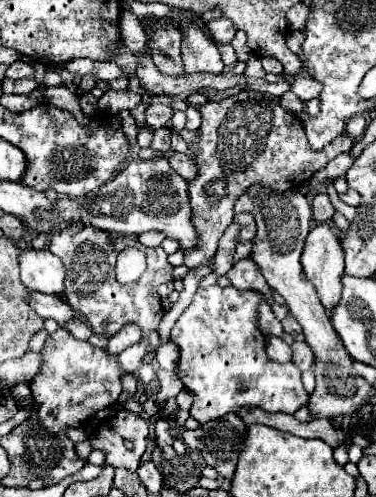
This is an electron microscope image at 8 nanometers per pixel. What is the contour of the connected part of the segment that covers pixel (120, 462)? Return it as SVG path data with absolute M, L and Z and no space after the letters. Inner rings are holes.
M121 410L117 412L115 418L103 424L95 434L91 434L89 442L93 448L99 448L107 454L109 466L135 472L147 448L147 434L149 434L149 426L141 416ZM125 440L131 440L135 448L127 450L123 444Z

